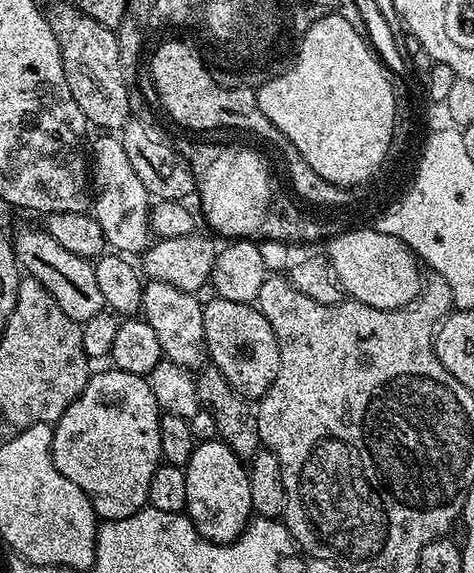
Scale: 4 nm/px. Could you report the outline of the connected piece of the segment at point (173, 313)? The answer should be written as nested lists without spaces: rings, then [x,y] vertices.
[[[149,280],[142,295],[142,317],[158,334],[158,343],[164,352],[163,360],[178,363],[189,371],[199,371],[209,364],[204,307],[197,294],[187,293],[161,281]]]

